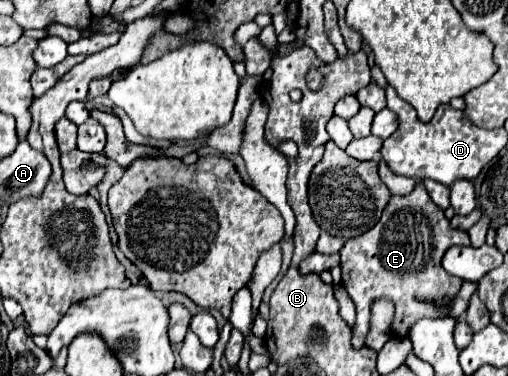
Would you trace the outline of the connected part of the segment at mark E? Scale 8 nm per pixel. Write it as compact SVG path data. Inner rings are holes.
M421 180L417 182L411 194L391 196L375 228L353 240L347 240L345 248L341 248L339 252L341 254L339 266L343 274L343 288L357 306L357 320L351 328L353 348L361 348L365 344L369 328L369 308L375 296L387 296L393 302L397 302L391 334L399 338L407 336L409 326L413 326L413 320L425 316L429 318L447 316L447 310L435 308L429 302L417 302L417 296L449 302L459 292L461 280L449 276L441 268L441 258L449 250L449 246L469 246L469 234L451 228L443 210L437 208L429 198L429 194L425 192Z

